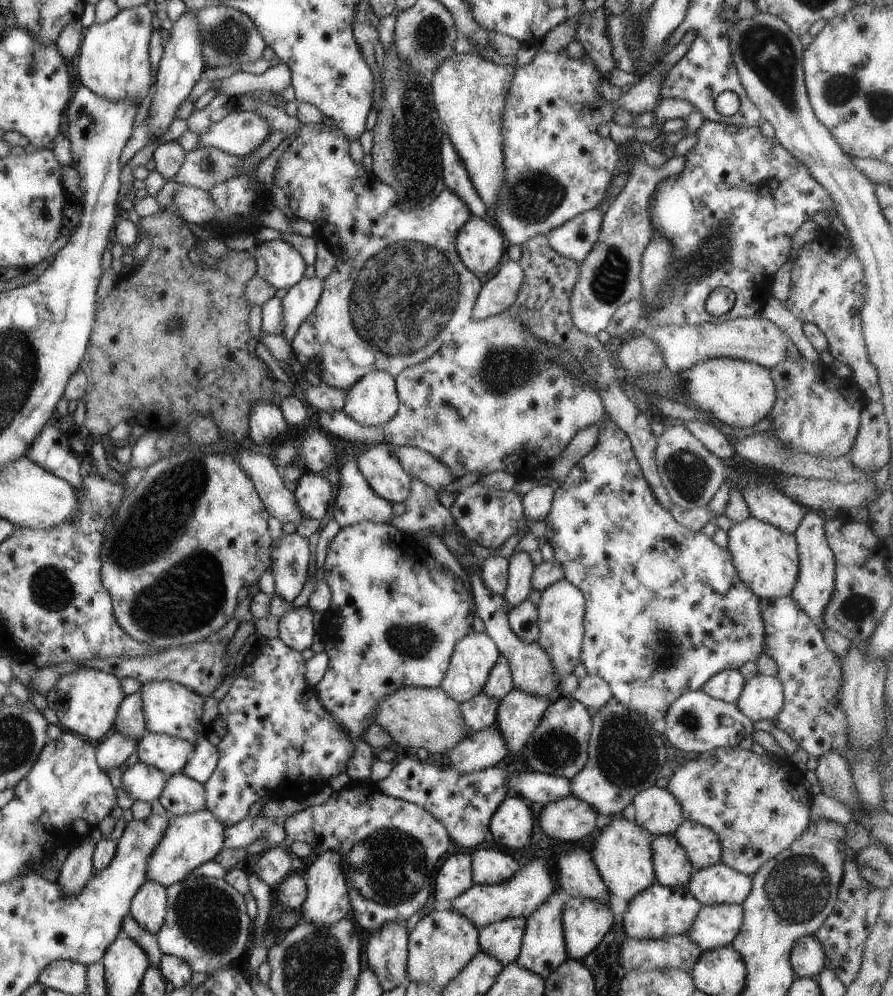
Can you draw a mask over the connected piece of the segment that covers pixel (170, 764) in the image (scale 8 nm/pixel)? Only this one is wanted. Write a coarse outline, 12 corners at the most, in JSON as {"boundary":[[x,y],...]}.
{"boundary":[[143,734],[139,760],[171,776],[184,768],[196,743]]}

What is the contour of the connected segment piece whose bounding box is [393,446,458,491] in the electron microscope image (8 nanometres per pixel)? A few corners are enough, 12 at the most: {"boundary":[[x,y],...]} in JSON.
{"boundary":[[394,446],[411,477],[436,491],[458,480],[419,448]]}

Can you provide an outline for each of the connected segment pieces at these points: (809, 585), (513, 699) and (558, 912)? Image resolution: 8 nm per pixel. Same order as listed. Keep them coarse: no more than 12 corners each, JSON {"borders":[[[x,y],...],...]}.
{"borders":[[[808,510],[794,532],[791,596],[821,629],[835,587],[828,514]],[[513,687],[499,702],[496,728],[509,755],[550,704]],[[555,891],[527,917],[515,960],[543,979],[567,958],[564,900]]]}

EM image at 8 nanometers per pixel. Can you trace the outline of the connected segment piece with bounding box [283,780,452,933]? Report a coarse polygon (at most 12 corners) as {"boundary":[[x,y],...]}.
{"boundary":[[351,781],[290,815],[341,856],[371,933],[426,904],[452,841],[416,803]]}

